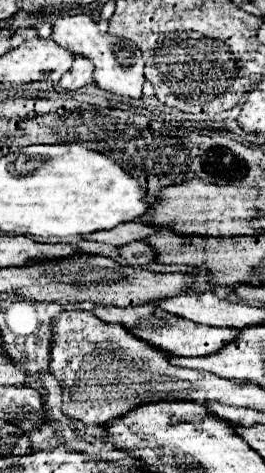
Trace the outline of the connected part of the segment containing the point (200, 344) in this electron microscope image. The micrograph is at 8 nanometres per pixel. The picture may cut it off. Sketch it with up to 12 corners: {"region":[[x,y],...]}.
{"region":[[151,303],[95,305],[103,323],[181,357],[215,353],[239,331]]}

